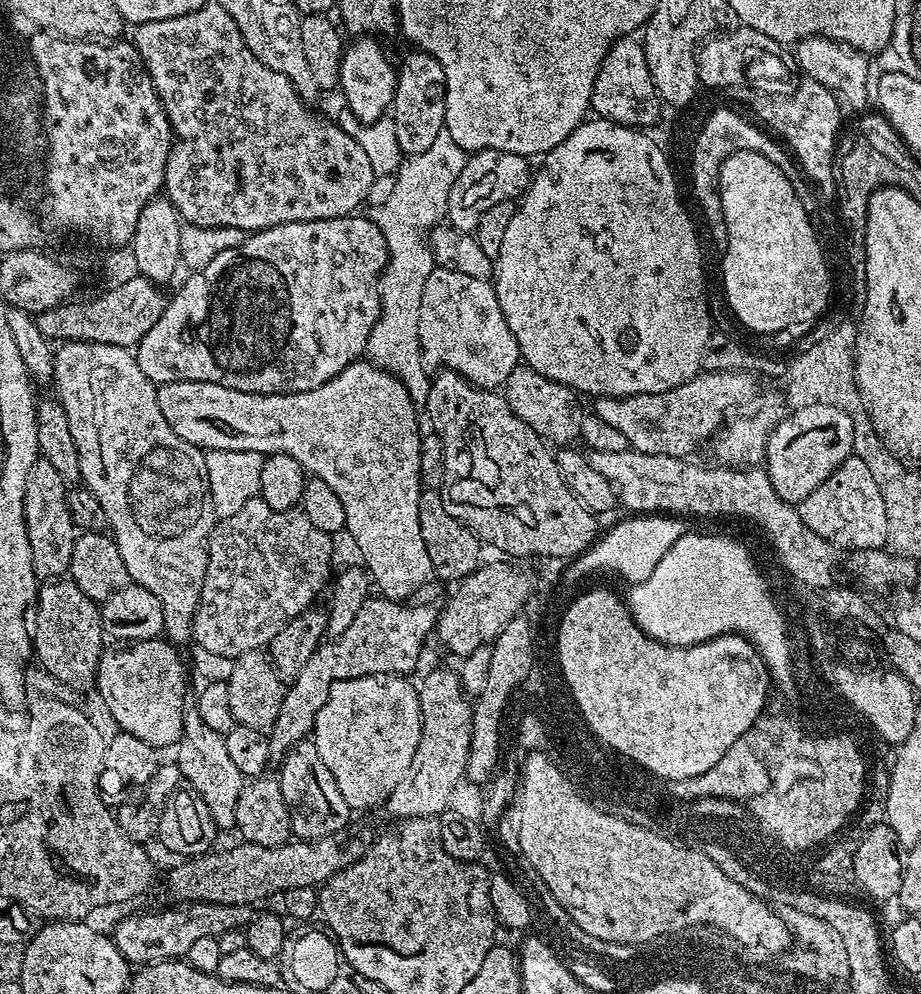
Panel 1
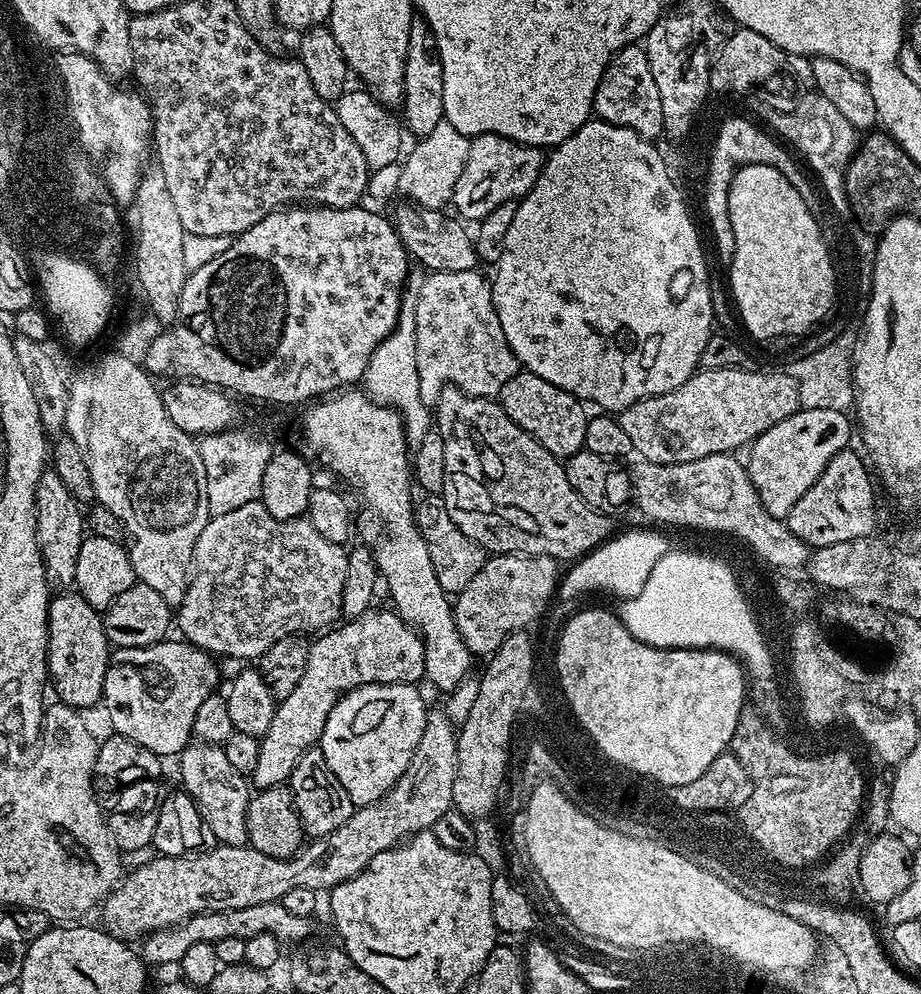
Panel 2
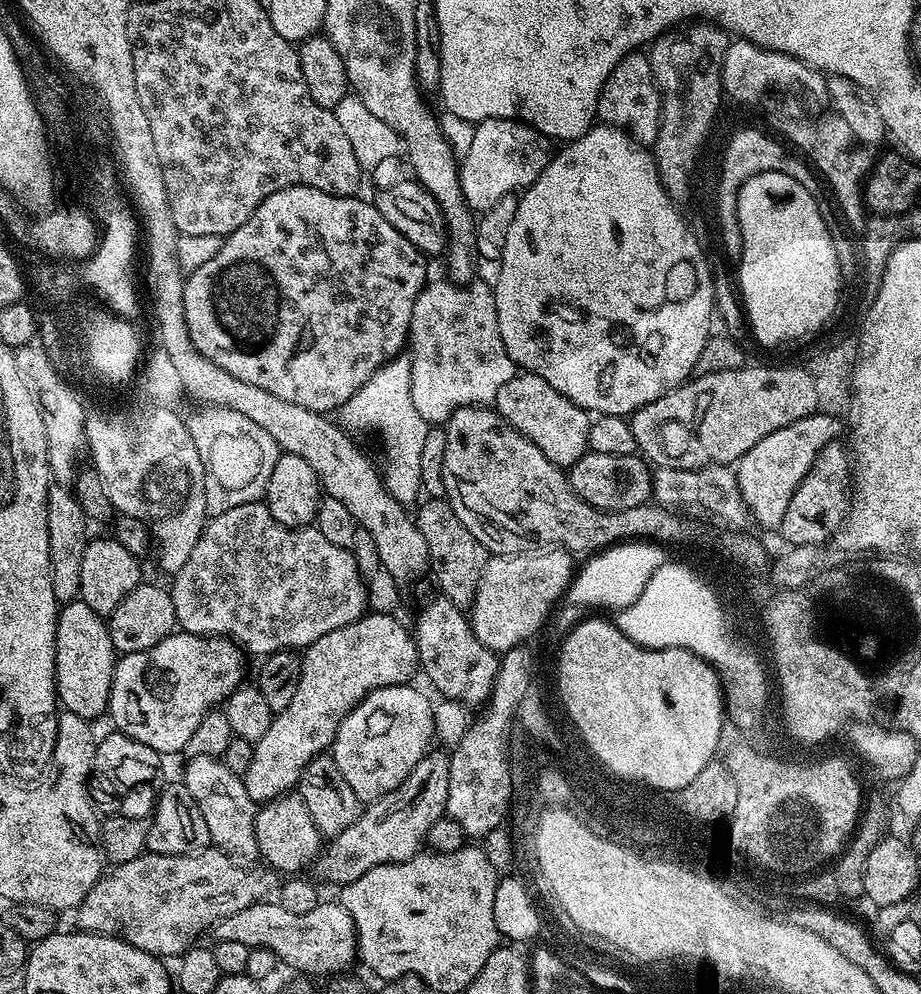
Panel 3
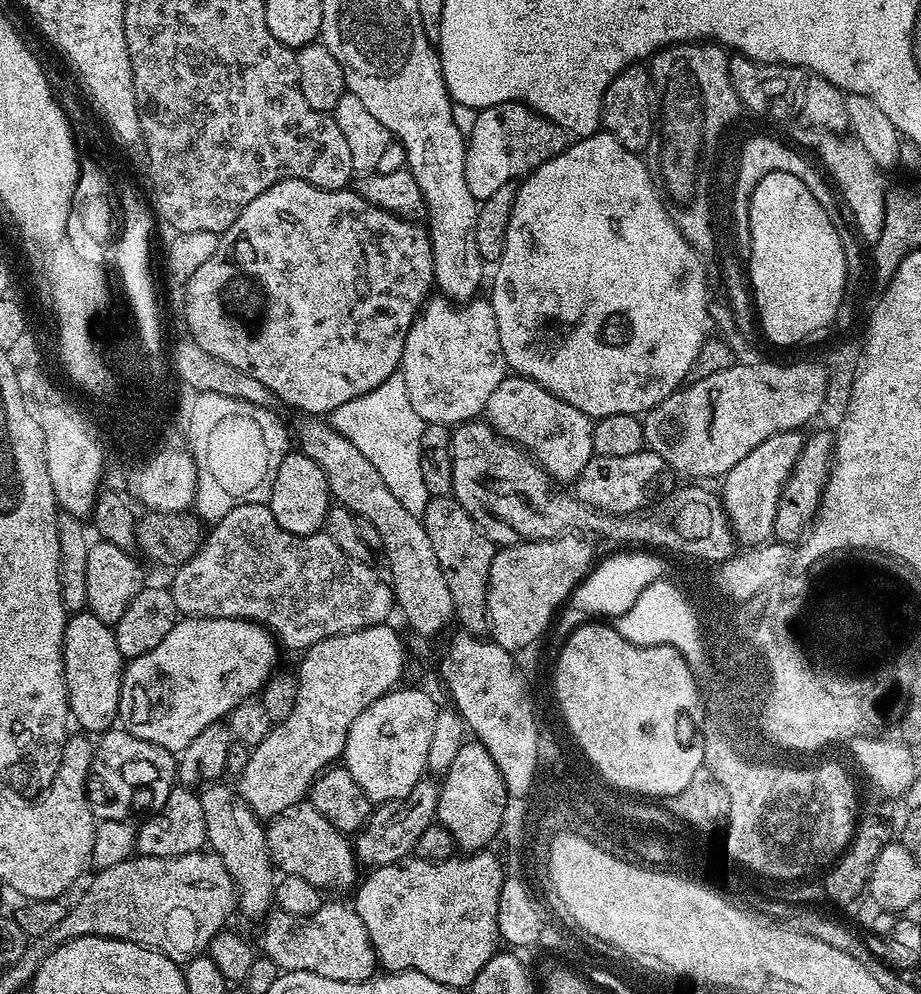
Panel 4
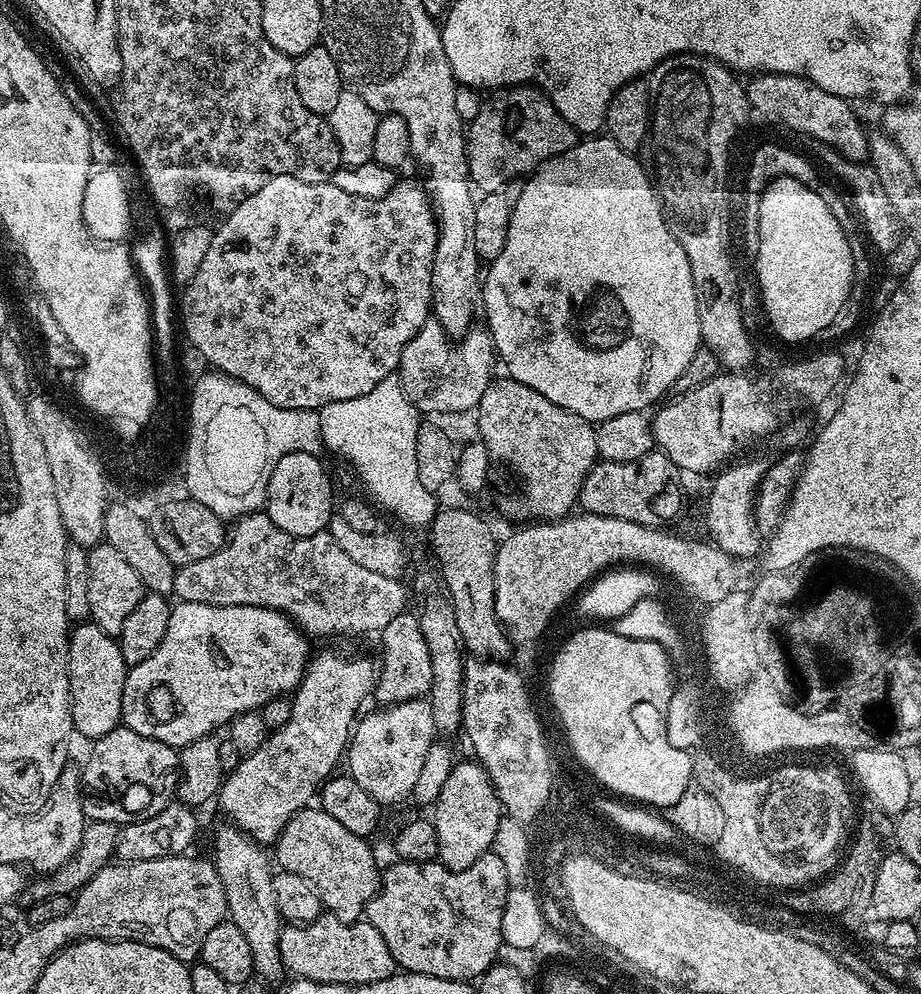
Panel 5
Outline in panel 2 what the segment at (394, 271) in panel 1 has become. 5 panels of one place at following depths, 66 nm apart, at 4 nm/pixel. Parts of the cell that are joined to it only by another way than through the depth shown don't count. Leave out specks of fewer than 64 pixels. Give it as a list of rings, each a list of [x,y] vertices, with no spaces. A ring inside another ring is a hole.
[[[443,119],[428,136],[416,144],[414,150],[409,155],[407,153],[401,163],[399,193],[419,207],[443,209],[451,203],[453,188],[469,157],[471,139],[458,133],[448,120]],[[416,274],[409,275],[404,298],[400,301],[400,317],[396,329],[380,343],[378,350],[374,350],[362,381],[363,391],[377,404],[385,404],[387,408],[395,408],[400,413],[404,420],[408,447],[412,450],[422,446],[422,438],[426,438],[426,434],[434,428],[434,412],[426,402],[422,402],[416,365],[416,307],[421,287],[421,277],[416,277]]]

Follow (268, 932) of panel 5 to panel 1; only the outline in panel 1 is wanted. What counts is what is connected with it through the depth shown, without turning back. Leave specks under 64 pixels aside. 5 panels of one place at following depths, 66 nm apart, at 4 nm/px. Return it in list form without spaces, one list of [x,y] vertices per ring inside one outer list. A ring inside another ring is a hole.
[[[188,710],[184,713],[184,732],[179,744],[175,745],[175,752],[174,763],[180,768],[183,783],[200,796],[202,802],[206,802],[208,816],[214,818],[217,829],[235,829],[238,798],[242,794],[246,778],[230,759],[225,737],[210,730],[210,726],[206,726],[206,722],[198,718],[196,711]]]

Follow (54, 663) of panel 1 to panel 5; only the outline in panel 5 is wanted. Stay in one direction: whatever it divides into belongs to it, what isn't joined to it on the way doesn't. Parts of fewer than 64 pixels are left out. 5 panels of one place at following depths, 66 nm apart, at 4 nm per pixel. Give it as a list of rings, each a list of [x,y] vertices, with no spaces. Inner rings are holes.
[[[80,622],[68,637],[68,681],[72,727],[95,742],[122,724],[122,692],[130,665],[122,658],[117,637],[106,634],[96,624]]]

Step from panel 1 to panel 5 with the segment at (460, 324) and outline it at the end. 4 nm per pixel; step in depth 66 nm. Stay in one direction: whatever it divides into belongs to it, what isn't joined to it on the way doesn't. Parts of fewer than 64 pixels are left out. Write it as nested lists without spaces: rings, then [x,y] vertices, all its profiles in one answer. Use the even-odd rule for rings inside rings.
[[[429,318],[402,350],[398,383],[404,389],[406,399],[421,413],[471,413],[494,379],[492,363],[495,365],[497,360],[492,335],[483,327],[473,327],[456,343],[435,318]]]

